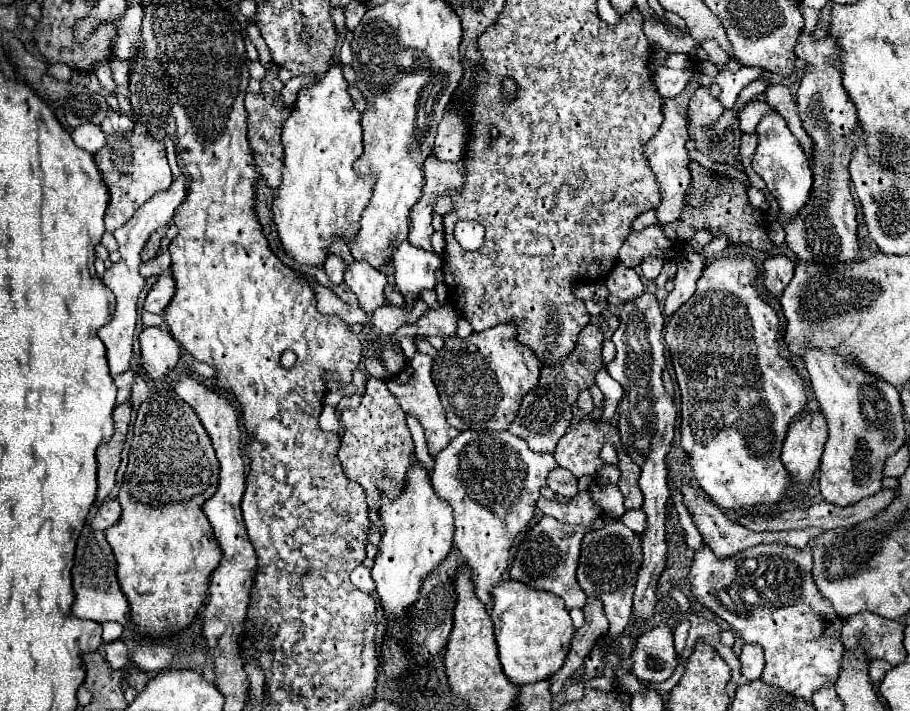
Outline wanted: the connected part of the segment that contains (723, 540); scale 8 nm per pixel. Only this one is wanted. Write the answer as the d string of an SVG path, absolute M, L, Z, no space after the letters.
M682 479L682 487L680 487L682 495L684 495L684 505L686 509L690 511L698 531L702 533L704 537L704 543L718 555L718 557L730 557L732 553L738 553L746 547L752 547L752 545L758 545L758 543L788 543L788 545L796 545L800 549L804 549L810 541L810 537L818 537L824 533L824 529L820 527L808 527L808 529L798 529L798 531L762 531L762 533L756 533L756 531L750 531L746 529L744 525L736 523L736 521L730 521L730 517L718 507L714 505L708 495L698 487L694 485L690 479Z

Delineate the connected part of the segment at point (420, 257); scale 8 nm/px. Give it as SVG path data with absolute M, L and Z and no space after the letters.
M408 241L400 243L400 247L392 255L396 289L404 295L404 309L410 311L422 297L424 289L434 289L436 279L434 271L442 265L436 253L428 253L424 249L412 247Z

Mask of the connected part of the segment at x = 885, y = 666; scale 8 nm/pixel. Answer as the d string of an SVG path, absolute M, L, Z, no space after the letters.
M880 659L880 661L872 661L870 665L868 665L868 675L870 675L870 681L872 683L876 683L876 681L882 681L884 679L884 675L886 675L886 671L890 671L892 669L892 665L888 663L888 661L884 661L884 659Z

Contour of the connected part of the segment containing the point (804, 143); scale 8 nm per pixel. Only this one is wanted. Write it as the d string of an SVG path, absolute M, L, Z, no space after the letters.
M774 83L774 85L768 85L766 89L766 103L770 107L774 107L788 123L792 135L798 139L800 147L804 149L804 153L812 159L812 153L814 153L814 143L810 141L810 135L804 131L802 127L802 121L800 121L800 115L798 115L798 109L796 109L796 101L790 93L790 89L786 85L780 85L780 83Z

